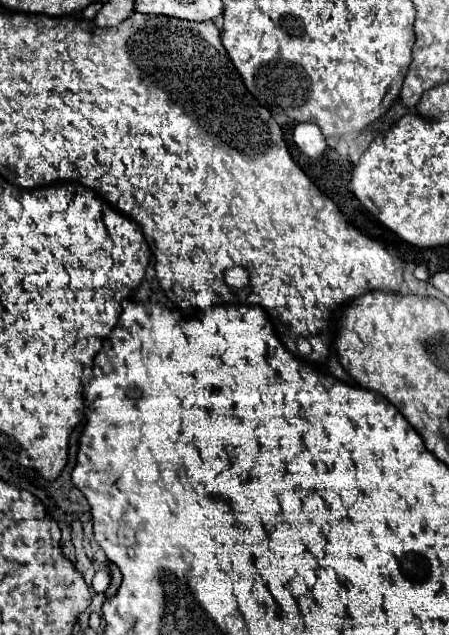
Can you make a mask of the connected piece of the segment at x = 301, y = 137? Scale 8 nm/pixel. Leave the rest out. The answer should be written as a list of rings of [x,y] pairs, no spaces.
[[[298,123],[292,131],[292,137],[294,137],[294,143],[300,147],[300,151],[314,159],[328,149],[326,137],[316,123]]]

